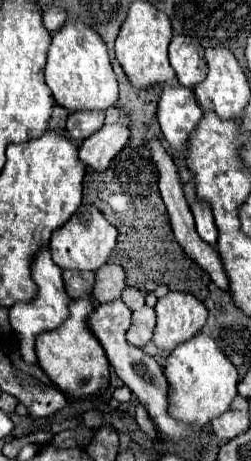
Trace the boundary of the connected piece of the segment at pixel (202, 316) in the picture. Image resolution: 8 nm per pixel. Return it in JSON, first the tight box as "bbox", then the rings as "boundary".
{"bbox":[152,291,208,351],"boundary":[[[170,291],[158,299],[154,311],[158,323],[152,341],[166,351],[172,351],[176,345],[200,333],[208,319],[208,309],[190,293],[180,291]]]}

